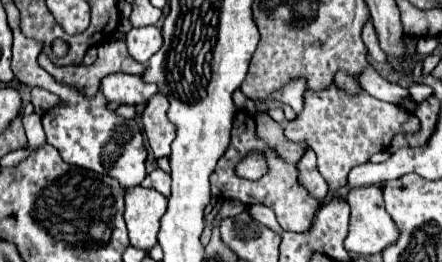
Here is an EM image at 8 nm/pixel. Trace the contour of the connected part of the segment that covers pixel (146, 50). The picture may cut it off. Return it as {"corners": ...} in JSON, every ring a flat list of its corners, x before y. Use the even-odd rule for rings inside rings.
{"corners":[[140,27,126,33,126,47,132,59,146,63,162,45,162,33,158,27]]}

